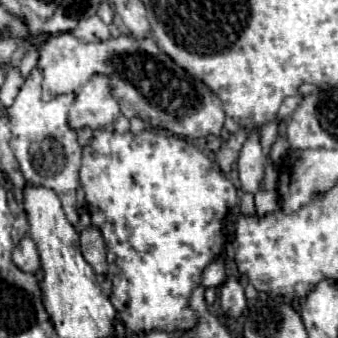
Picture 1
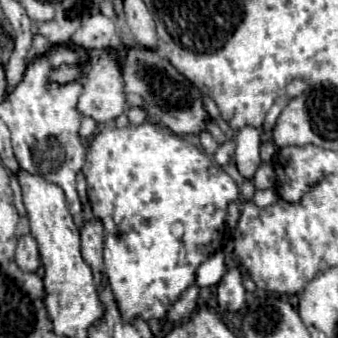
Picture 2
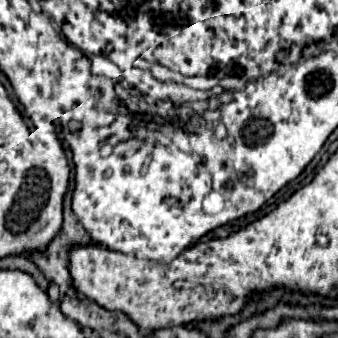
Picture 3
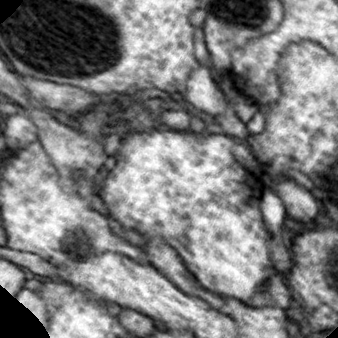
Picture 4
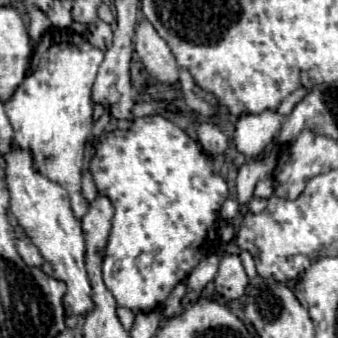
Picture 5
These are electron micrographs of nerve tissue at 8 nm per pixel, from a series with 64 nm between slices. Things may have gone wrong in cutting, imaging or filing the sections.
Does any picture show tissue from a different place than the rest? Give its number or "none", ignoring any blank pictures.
3

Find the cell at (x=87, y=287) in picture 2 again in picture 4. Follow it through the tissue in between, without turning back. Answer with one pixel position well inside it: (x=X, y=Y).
(x=112, y=276)

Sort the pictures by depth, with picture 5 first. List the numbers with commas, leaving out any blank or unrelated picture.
5, 4, 2, 1

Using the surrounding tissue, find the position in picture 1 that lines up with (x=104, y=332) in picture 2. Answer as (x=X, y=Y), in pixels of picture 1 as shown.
(x=108, y=334)

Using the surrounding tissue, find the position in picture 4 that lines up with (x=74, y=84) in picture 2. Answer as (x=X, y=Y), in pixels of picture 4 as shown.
(x=44, y=179)

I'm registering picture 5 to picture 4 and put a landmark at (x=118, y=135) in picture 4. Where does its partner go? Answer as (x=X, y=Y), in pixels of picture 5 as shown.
(x=148, y=111)

